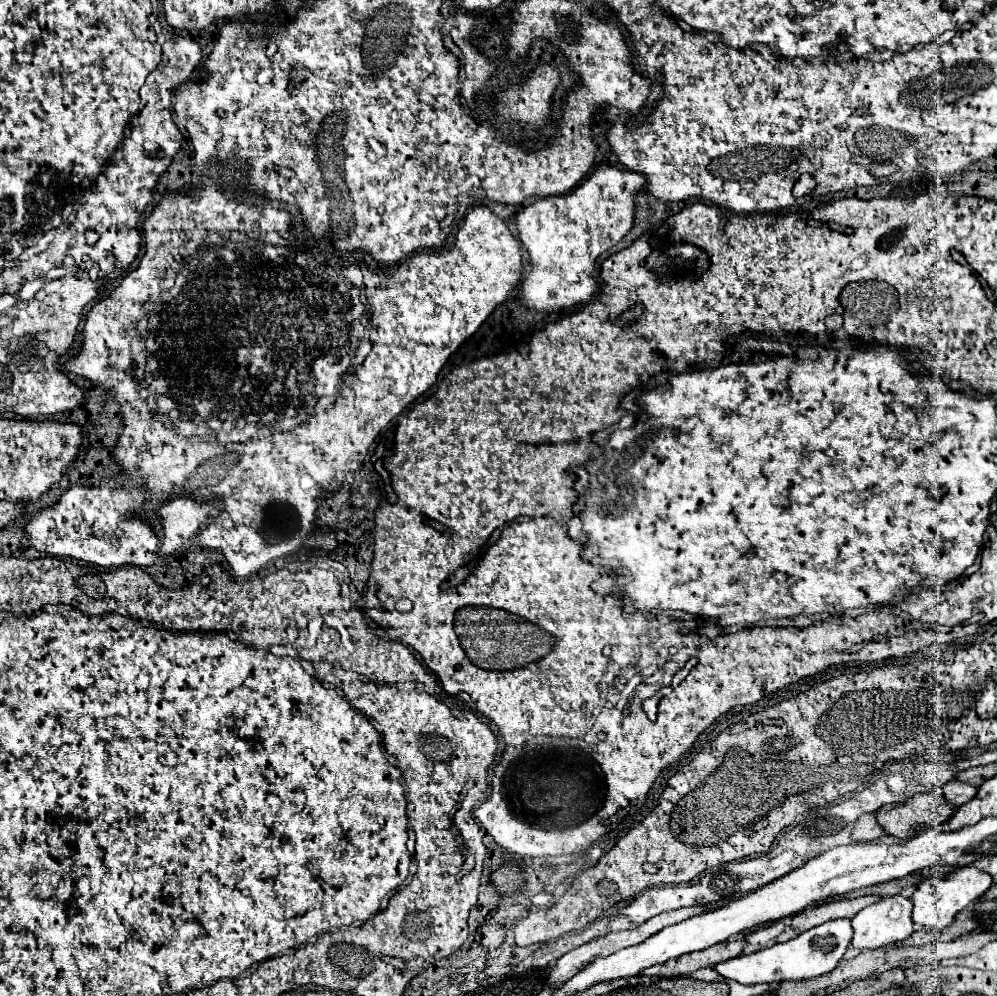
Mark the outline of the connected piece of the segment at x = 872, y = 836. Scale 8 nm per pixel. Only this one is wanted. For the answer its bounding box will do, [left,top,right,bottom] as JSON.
[851,814,883,842]

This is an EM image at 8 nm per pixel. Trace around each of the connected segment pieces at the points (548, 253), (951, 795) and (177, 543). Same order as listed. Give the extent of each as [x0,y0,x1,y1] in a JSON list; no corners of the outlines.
[[517,166,645,315],[943,782,977,808],[159,496,213,554]]

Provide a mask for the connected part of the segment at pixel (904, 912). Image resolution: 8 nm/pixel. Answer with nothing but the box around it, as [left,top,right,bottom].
[851,894,915,950]

